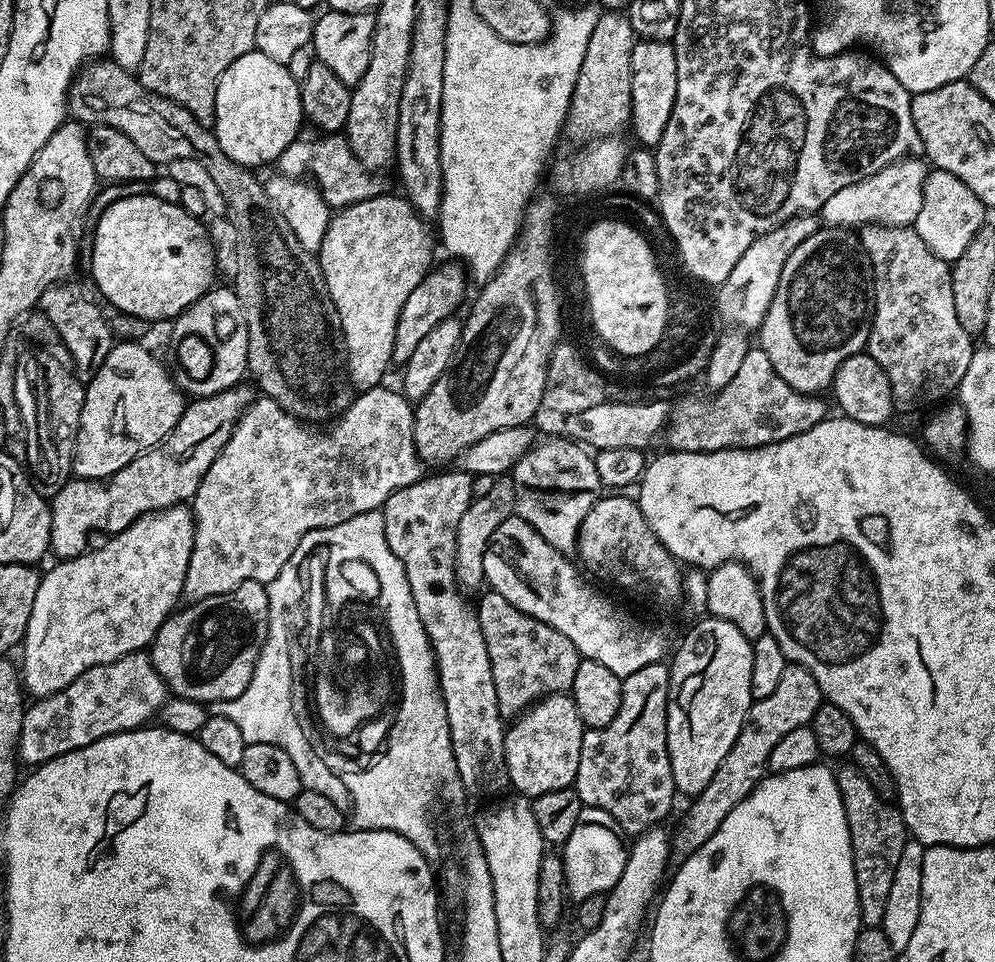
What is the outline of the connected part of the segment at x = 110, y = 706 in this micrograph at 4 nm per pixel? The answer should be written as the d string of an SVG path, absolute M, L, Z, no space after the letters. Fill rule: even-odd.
M147 651L131 652L114 662L94 666L86 674L78 674L70 686L49 696L39 697L24 709L22 734L18 738L16 755L21 765L45 764L70 750L90 746L98 738L115 732L130 732L149 723L170 693L166 682L152 664Z

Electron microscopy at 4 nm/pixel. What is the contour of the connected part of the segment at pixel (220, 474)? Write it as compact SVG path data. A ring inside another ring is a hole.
M388 387L363 389L353 399L352 405L344 411L343 416L331 425L332 433L320 432L324 430L313 430L311 427L302 426L301 421L291 416L286 410L282 410L282 406L278 406L278 402L274 402L268 396L261 395L259 398L253 399L252 403L248 405L248 409L240 415L239 422L234 426L234 434L230 434L230 438L226 442L226 446L222 446L218 458L214 458L210 470L206 470L195 496L190 501L192 516L196 520L196 533L194 534L194 550L190 554L190 566L186 570L183 594L185 601L195 602L205 600L208 596L226 594L230 590L242 586L242 582L251 580L267 586L280 573L282 566L286 566L286 562L294 554L294 550L299 546L303 536L316 532L320 528L337 528L339 524L358 514L383 509L386 498L390 498L390 494L394 490L402 490L402 486L410 486L420 479L422 461L414 446L413 405L403 391L396 389L395 392L394 389Z

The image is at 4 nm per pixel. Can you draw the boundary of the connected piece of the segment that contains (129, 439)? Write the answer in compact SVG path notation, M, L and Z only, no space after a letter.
M113 343L110 354L106 354L106 362L102 362L102 366L98 370L98 374L94 374L94 378L87 381L84 390L84 405L82 406L82 416L80 418L80 429L78 430L78 438L76 439L76 449L74 450L74 458L72 459L71 475L82 480L99 480L101 482L108 479L118 470L125 468L135 456L139 456L142 452L147 452L148 449L159 444L160 441L166 439L174 430L174 426L178 422L178 418L182 418L186 407L186 396L182 391L179 383L175 384L172 381L170 373L164 369L164 364L151 352L148 348L143 348L140 344L120 344Z

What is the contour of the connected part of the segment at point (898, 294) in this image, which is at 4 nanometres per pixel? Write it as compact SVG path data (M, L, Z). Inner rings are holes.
M869 224L859 229L858 235L860 244L864 247L864 253L868 255L868 260L872 264L874 307L872 309L872 333L868 339L866 351L869 356L874 358L874 362L878 362L878 366L882 366L882 370L886 370L886 378L890 378L892 402L897 413L916 412L919 408L929 407L928 409L931 409L933 406L947 401L951 397L948 395L951 392L953 395L959 389L962 378L970 366L970 358L974 351L973 337L968 336L966 330L962 330L961 324L958 323L958 314L954 311L954 286L952 285L952 269L949 261L938 258L938 254L934 254L934 250L930 250L930 246L926 246L926 242L922 242L922 238L912 226L891 228L888 224Z

